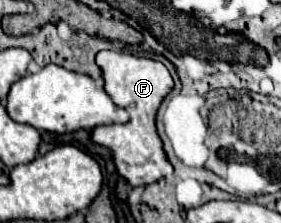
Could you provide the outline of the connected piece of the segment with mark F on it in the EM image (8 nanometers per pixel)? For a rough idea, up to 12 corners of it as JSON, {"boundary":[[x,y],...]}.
{"boundary":[[100,50],[104,90],[128,124],[98,126],[132,186],[174,168],[156,132],[156,112],[174,88],[152,58]]}

